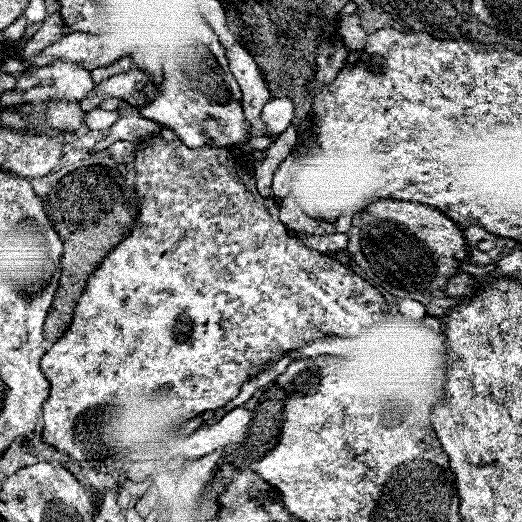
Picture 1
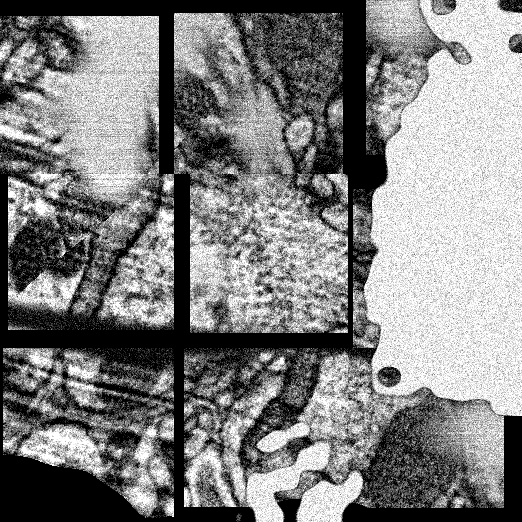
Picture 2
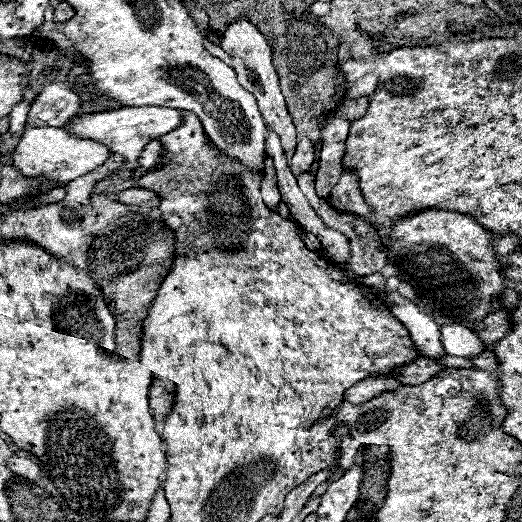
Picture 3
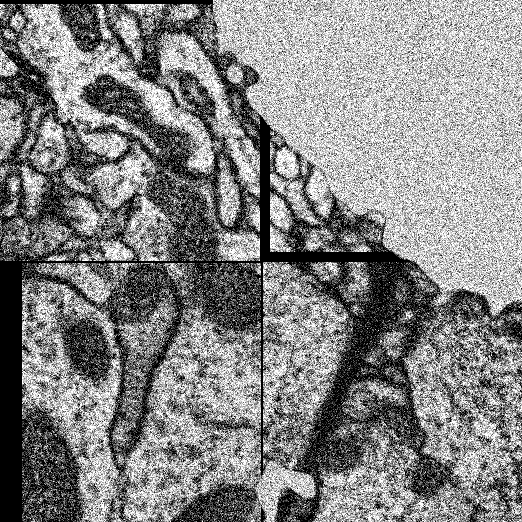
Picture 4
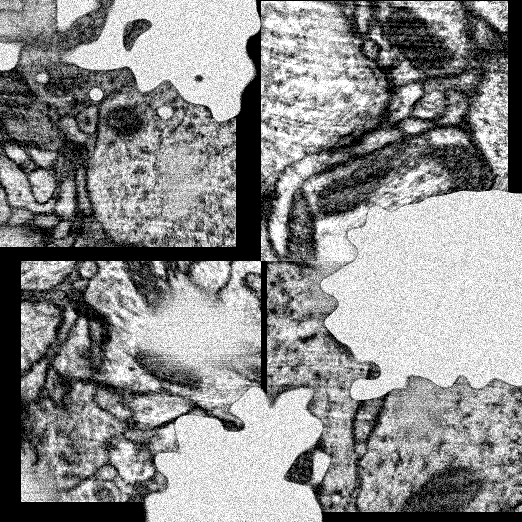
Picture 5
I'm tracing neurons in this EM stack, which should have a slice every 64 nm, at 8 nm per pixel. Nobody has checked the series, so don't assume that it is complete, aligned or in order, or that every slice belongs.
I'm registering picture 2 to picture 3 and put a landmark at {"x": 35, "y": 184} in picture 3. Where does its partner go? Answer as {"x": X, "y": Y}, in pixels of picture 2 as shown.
{"x": 8, "y": 148}

